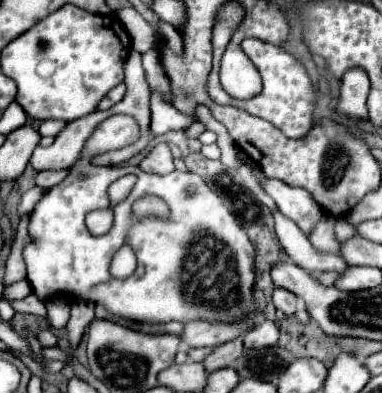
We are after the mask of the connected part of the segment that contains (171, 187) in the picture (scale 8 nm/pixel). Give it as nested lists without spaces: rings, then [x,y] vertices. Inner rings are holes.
[[[115,114],[115,116],[107,118],[105,122],[101,122],[97,126],[93,136],[87,140],[81,158],[69,170],[69,176],[61,184],[47,190],[47,194],[41,198],[39,206],[35,206],[35,210],[31,212],[31,224],[29,224],[29,234],[33,238],[33,242],[23,250],[25,264],[27,264],[27,280],[33,288],[33,294],[41,300],[55,296],[57,292],[67,294],[71,298],[89,298],[93,302],[101,302],[111,314],[121,316],[121,318],[129,318],[135,322],[171,322],[171,320],[177,320],[177,322],[185,324],[191,320],[239,318],[239,314],[243,314],[243,310],[251,310],[251,306],[253,306],[255,246],[247,238],[247,234],[241,230],[241,226],[237,224],[233,214],[227,210],[223,200],[207,186],[207,182],[199,174],[193,174],[193,172],[177,172],[175,170],[167,176],[159,176],[159,174],[147,174],[147,172],[139,170],[139,166],[129,166],[129,164],[121,164],[121,166],[93,166],[91,164],[91,158],[95,154],[127,146],[127,144],[135,142],[137,138],[139,138],[139,126],[131,116]],[[125,174],[137,176],[135,188],[131,190],[129,198],[123,204],[113,208],[113,214],[115,214],[113,228],[103,236],[97,236],[97,238],[91,236],[89,230],[85,228],[85,216],[91,210],[109,208],[107,188],[111,182],[115,182],[117,178],[121,178]],[[189,184],[193,184],[197,188],[197,192],[195,192],[195,196],[185,198],[185,186],[189,186]],[[143,196],[157,196],[157,198],[163,198],[167,202],[167,206],[171,210],[167,230],[129,230],[131,204]],[[205,236],[219,240],[223,244],[223,248],[221,248],[221,252],[207,250],[209,258],[207,258],[207,274],[205,276],[187,276],[187,260],[193,252],[193,246],[197,244],[199,238],[205,238]],[[123,244],[129,244],[133,248],[133,252],[137,256],[137,270],[133,276],[129,276],[125,280],[109,278],[109,262],[111,262],[113,254]]]

